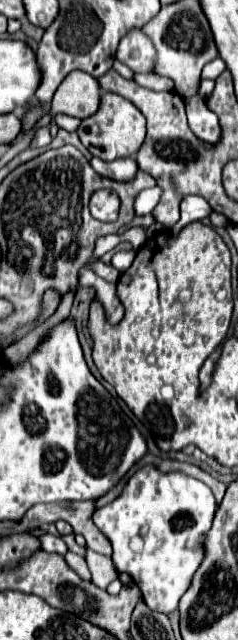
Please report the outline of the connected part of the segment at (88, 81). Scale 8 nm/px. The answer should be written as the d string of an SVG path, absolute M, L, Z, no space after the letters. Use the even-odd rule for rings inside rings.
M73 70L59 84L51 102L51 114L87 118L89 114L97 112L99 98L101 98L101 90L97 86L97 80L91 74Z

